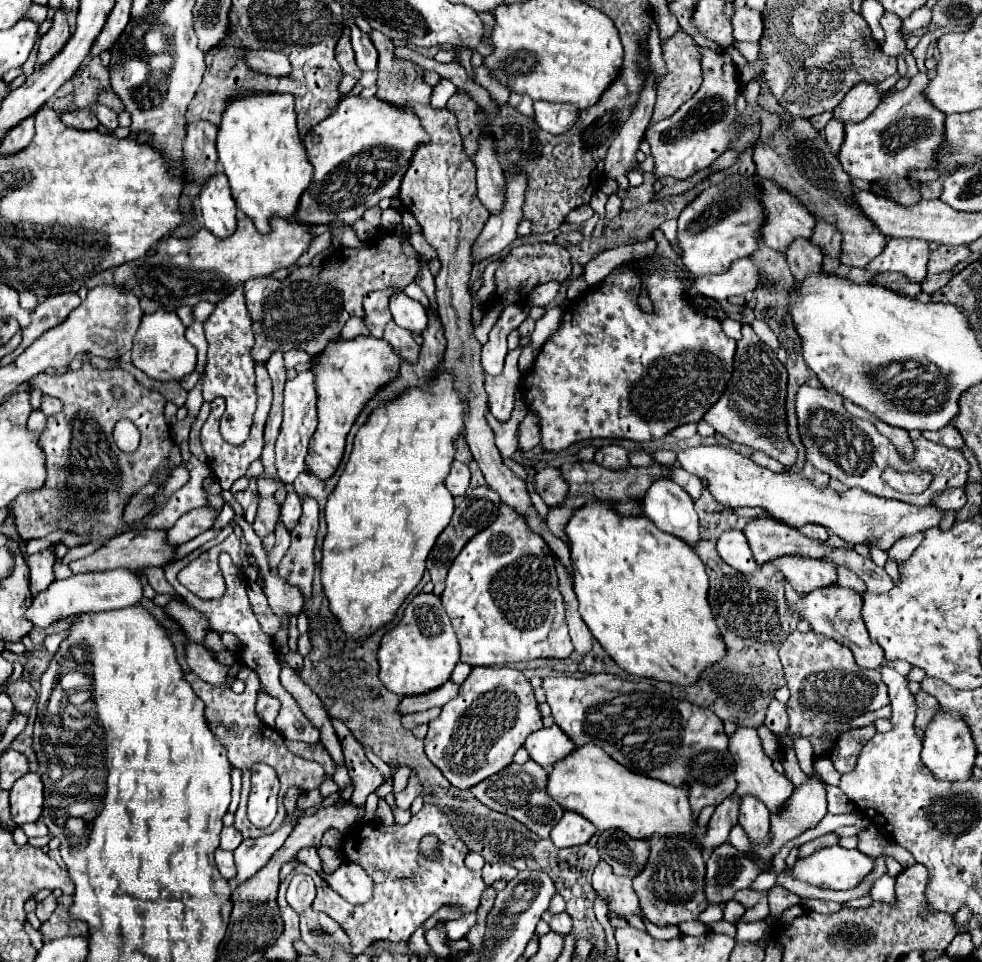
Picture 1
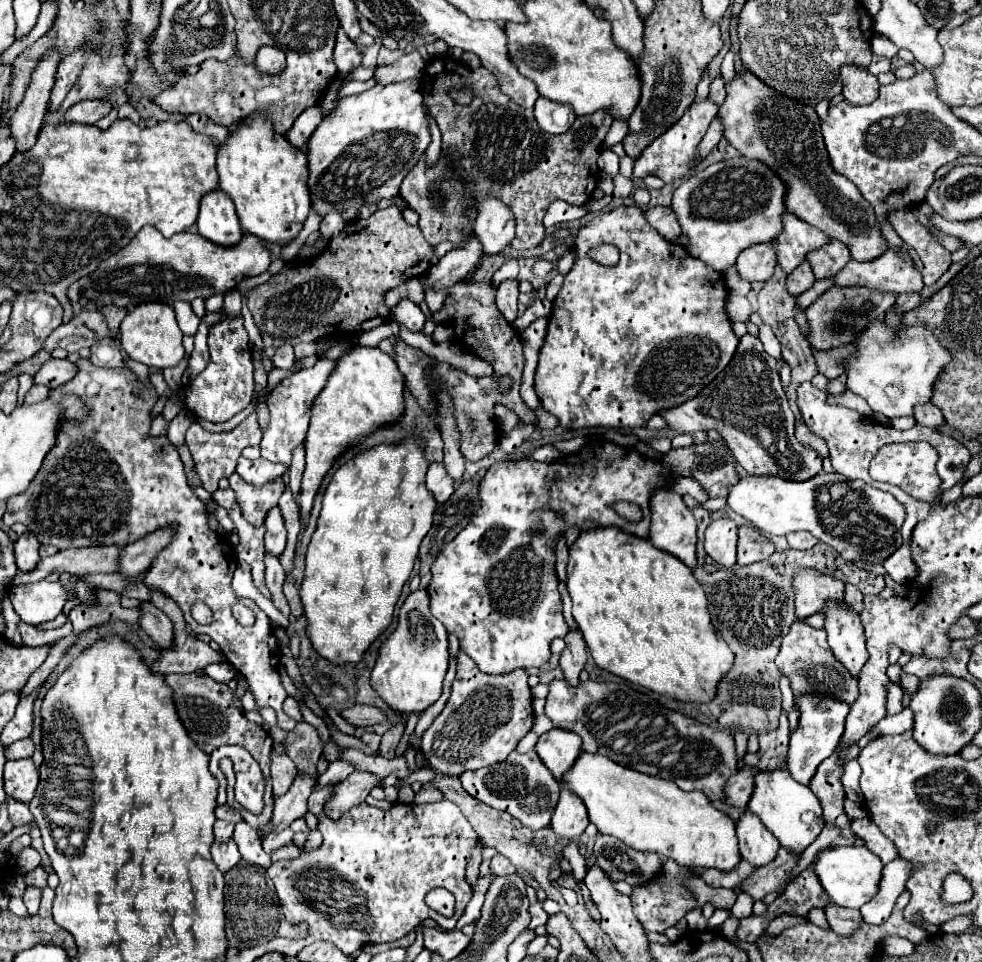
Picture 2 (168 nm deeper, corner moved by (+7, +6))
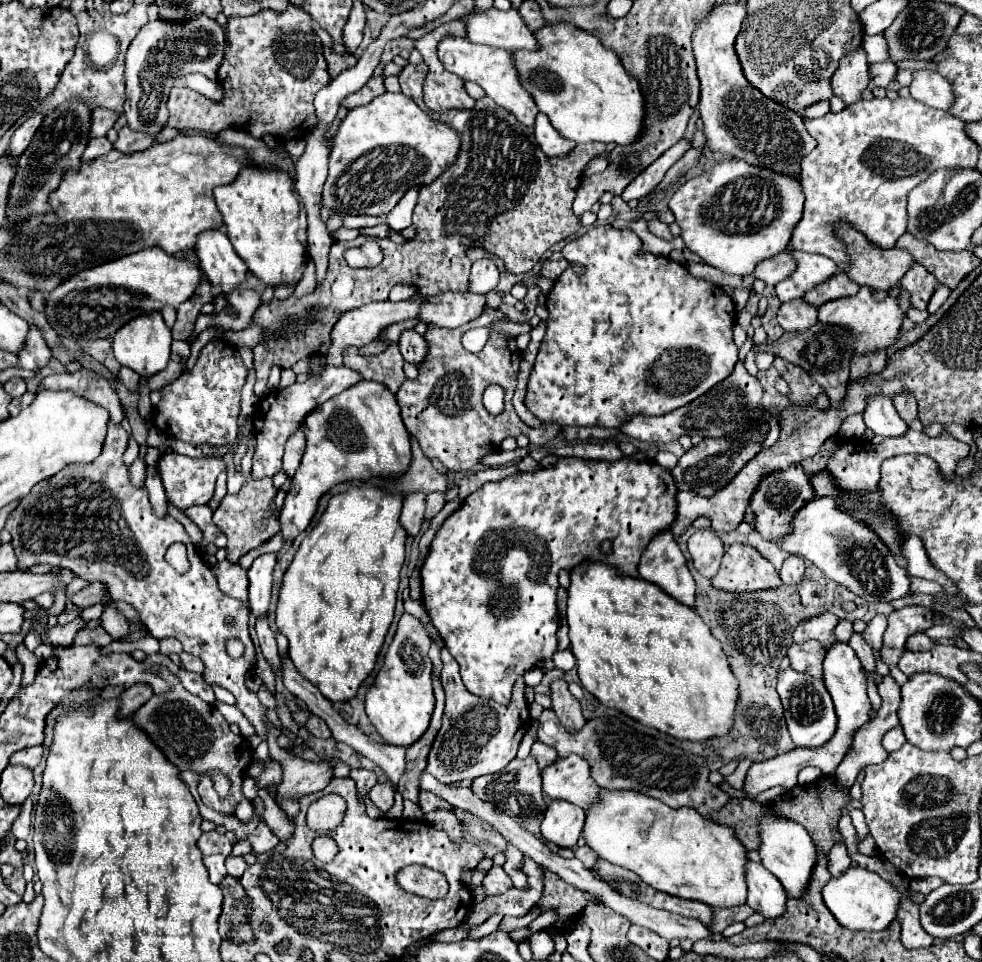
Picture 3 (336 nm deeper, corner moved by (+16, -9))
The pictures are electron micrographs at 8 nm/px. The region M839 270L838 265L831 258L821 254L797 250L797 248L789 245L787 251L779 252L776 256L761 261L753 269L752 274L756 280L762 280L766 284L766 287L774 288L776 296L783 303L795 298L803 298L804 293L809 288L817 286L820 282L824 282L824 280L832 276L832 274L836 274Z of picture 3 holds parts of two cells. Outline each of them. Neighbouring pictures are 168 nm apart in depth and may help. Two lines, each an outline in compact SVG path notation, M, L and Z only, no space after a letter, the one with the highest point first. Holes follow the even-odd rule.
M791 245L787 247L787 252L794 259L796 268L792 275L787 276L774 287L774 292L781 303L803 298L809 288L824 282L829 276L840 270L836 262L827 256L797 250Z
M782 251L772 258L761 261L753 269L752 274L756 280L762 280L766 287L774 288L778 282L792 275L795 268L794 259L789 255L789 252Z

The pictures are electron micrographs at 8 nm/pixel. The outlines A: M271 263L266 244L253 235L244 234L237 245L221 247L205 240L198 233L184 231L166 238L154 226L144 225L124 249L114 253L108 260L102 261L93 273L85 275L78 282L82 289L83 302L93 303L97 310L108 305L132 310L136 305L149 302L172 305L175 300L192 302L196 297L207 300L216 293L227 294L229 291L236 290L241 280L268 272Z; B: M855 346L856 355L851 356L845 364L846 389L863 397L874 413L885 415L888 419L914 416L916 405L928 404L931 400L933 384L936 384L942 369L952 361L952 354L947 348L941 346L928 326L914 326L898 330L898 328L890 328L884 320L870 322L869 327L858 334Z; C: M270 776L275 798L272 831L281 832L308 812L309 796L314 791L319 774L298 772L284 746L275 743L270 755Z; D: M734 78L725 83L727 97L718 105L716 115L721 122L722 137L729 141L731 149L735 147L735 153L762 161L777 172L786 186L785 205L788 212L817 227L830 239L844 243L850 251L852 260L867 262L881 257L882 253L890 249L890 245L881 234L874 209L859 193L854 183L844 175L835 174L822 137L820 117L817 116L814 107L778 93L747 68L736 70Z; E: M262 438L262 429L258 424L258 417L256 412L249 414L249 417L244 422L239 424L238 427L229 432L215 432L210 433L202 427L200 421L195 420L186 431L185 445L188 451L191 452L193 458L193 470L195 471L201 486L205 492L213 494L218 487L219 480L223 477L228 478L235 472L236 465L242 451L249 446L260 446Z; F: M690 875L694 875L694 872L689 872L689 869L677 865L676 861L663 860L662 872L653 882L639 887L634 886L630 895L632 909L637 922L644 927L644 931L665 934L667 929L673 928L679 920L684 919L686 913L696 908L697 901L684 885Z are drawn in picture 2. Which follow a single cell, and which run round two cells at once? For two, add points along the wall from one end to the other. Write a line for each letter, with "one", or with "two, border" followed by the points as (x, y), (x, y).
A: one
B: one
C: two, border (298, 772), (285, 792), (274, 797)
D: one
E: one
F: one

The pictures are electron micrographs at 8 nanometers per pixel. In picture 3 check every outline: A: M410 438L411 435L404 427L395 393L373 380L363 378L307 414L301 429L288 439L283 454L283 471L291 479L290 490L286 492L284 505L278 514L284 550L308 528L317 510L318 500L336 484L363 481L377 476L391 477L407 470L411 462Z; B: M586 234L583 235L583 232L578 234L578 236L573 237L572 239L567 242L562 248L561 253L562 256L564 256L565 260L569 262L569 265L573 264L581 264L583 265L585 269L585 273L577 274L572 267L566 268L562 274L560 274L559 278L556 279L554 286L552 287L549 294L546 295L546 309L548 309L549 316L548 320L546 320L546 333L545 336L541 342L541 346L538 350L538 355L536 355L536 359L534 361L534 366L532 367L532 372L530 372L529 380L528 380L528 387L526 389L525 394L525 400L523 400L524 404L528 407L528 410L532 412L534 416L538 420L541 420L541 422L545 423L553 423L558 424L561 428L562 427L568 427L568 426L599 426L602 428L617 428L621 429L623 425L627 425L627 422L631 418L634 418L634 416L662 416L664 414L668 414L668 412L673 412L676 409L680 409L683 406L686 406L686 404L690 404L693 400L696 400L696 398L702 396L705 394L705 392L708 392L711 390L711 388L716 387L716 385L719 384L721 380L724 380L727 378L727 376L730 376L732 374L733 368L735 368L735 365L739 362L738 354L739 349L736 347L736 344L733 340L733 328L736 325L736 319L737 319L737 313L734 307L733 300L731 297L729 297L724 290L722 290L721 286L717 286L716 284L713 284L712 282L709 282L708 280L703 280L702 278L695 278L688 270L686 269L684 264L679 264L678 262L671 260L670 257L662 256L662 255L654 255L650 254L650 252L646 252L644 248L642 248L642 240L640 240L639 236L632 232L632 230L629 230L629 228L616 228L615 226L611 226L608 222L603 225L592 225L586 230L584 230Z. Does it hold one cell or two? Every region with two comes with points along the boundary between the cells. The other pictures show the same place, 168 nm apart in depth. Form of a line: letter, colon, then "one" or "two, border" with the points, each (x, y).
A: two, border (300, 429), (303, 431), (305, 439), (304, 450), (291, 479)
B: one

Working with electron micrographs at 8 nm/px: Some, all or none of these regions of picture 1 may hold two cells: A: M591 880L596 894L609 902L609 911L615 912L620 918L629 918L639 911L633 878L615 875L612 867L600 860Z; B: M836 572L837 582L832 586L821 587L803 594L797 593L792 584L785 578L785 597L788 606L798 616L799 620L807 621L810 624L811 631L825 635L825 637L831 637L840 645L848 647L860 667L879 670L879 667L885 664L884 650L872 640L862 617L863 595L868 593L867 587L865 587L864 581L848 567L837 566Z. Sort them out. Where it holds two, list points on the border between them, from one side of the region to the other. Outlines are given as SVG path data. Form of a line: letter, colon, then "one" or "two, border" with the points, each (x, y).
A: one
B: two, border (836, 582), (849, 588), (862, 596)

